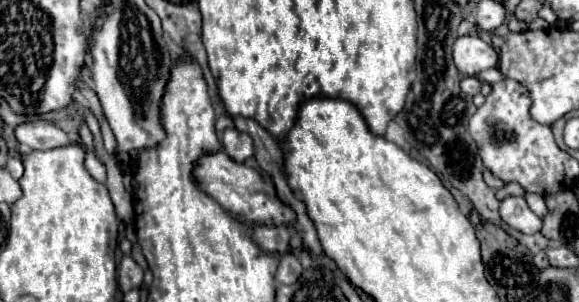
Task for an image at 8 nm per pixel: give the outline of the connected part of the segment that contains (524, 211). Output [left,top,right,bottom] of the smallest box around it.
[500,197,542,233]

